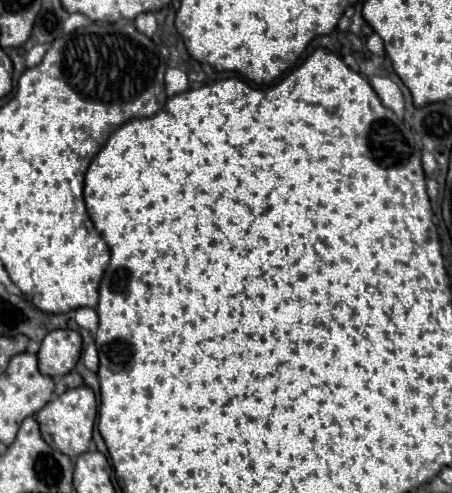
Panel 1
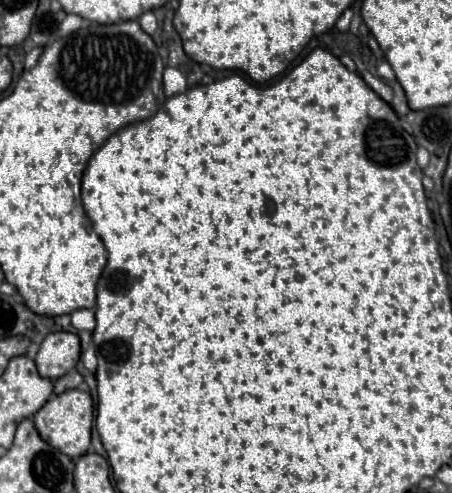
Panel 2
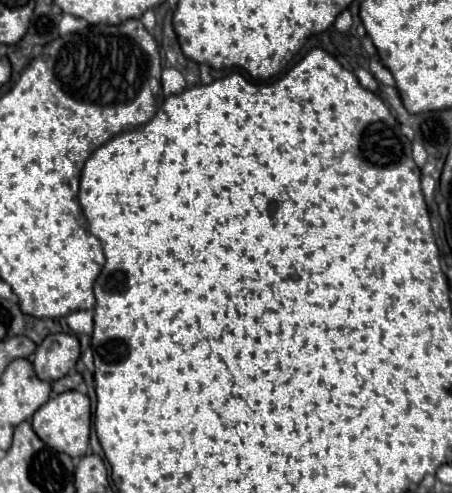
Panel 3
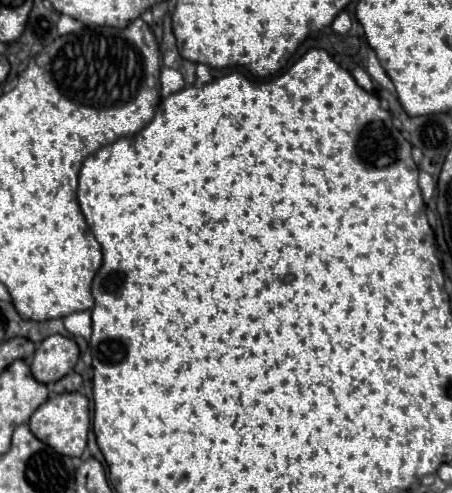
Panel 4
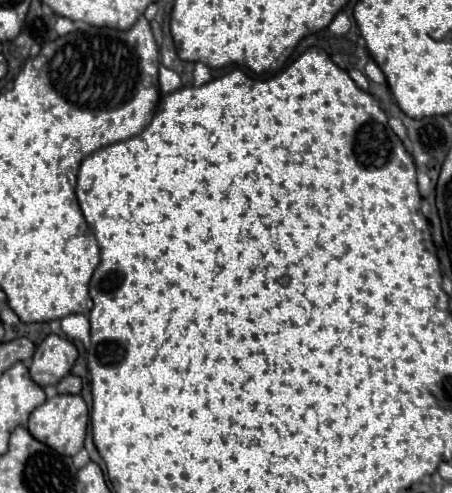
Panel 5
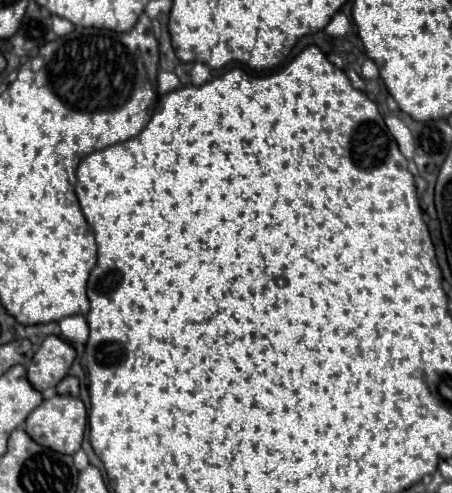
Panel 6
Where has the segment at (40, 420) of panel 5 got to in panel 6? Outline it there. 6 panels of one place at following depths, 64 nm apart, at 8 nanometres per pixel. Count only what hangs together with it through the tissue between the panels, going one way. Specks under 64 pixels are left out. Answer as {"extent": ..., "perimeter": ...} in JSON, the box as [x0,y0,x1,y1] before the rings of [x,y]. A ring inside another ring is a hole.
{"extent":[26,394,86,454],"perimeter":[[[56,394],[50,400],[44,400],[28,418],[26,418],[26,432],[28,436],[38,442],[40,446],[52,448],[60,454],[76,454],[80,450],[84,430],[86,430],[86,406],[80,398],[74,396],[60,396]]]}

